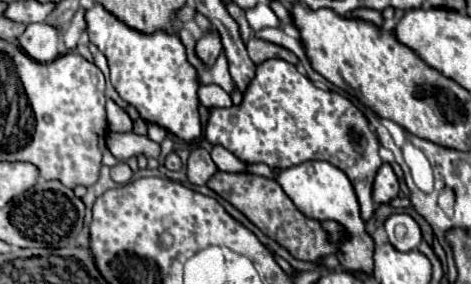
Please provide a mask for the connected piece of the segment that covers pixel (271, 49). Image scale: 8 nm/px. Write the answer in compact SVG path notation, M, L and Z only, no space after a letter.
M252 38L246 46L248 46L248 54L250 54L250 58L252 58L254 64L262 64L262 62L272 60L272 58L282 58L282 60L294 64L294 66L298 64L298 58L290 50L286 50L282 46L276 46L276 44L270 44L266 40Z

